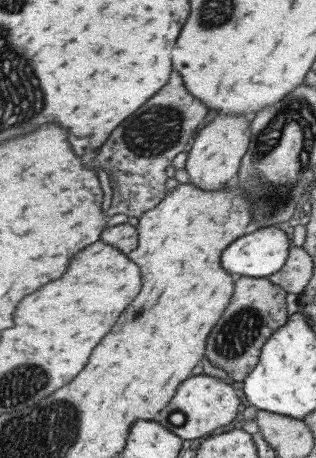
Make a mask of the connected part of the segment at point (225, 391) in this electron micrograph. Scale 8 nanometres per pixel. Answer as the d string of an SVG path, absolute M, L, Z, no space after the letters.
M207 374L189 376L182 381L170 402L154 417L171 433L183 440L209 437L215 429L229 425L239 411L239 395L225 380Z

